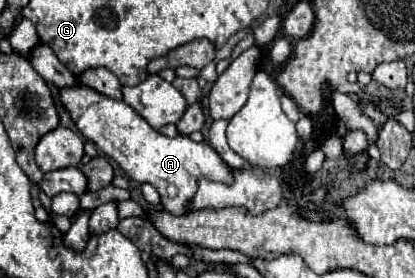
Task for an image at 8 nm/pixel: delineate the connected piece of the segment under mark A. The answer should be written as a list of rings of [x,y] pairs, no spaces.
[[[78,84],[74,90],[60,90],[60,98],[82,136],[94,142],[104,154],[114,158],[128,178],[140,184],[152,184],[162,198],[164,210],[170,214],[186,212],[186,202],[194,196],[198,178],[230,182],[230,170],[222,166],[222,158],[218,158],[208,142],[196,144],[190,140],[190,136],[162,136],[142,116],[134,114],[128,104],[122,100],[106,98],[88,86]]]

